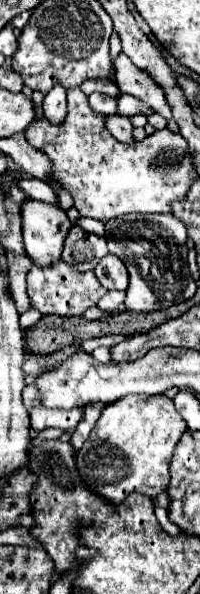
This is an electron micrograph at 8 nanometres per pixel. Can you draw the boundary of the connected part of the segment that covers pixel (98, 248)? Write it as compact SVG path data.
M73 227L65 239L63 261L79 271L93 271L107 253L107 239Z

